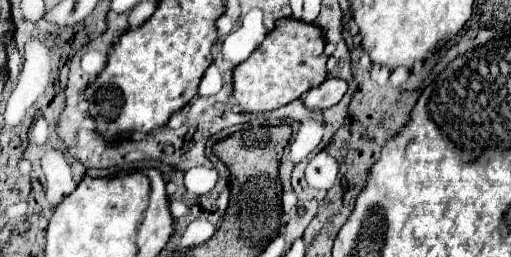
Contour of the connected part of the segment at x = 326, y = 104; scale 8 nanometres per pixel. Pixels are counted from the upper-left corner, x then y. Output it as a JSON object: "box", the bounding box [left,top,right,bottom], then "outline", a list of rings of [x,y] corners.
{"box":[303,76,347,112],"outline":[[[329,76],[321,86],[315,86],[315,88],[311,88],[307,92],[303,104],[305,104],[307,110],[323,112],[323,110],[335,106],[343,98],[345,90],[347,90],[347,82],[345,80]]]}

